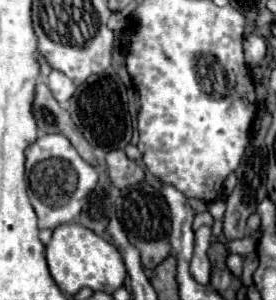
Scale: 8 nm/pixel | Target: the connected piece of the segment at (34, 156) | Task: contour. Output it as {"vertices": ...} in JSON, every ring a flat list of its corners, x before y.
{"vertices":[[41,134,31,146,27,146,25,158,29,200,37,212,39,228,57,228,61,224,75,222,83,204,87,202,87,194,97,184,97,170,85,162,71,142,61,134]]}

